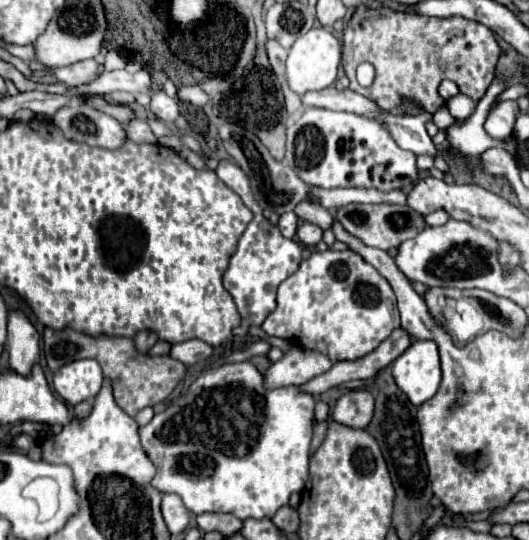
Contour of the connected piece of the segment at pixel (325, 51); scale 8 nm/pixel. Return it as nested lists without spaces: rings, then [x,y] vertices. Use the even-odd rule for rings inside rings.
[[[313,28],[305,36],[297,38],[287,56],[287,80],[293,92],[305,94],[311,90],[323,90],[331,86],[337,78],[337,68],[341,62],[341,42],[325,28]]]

